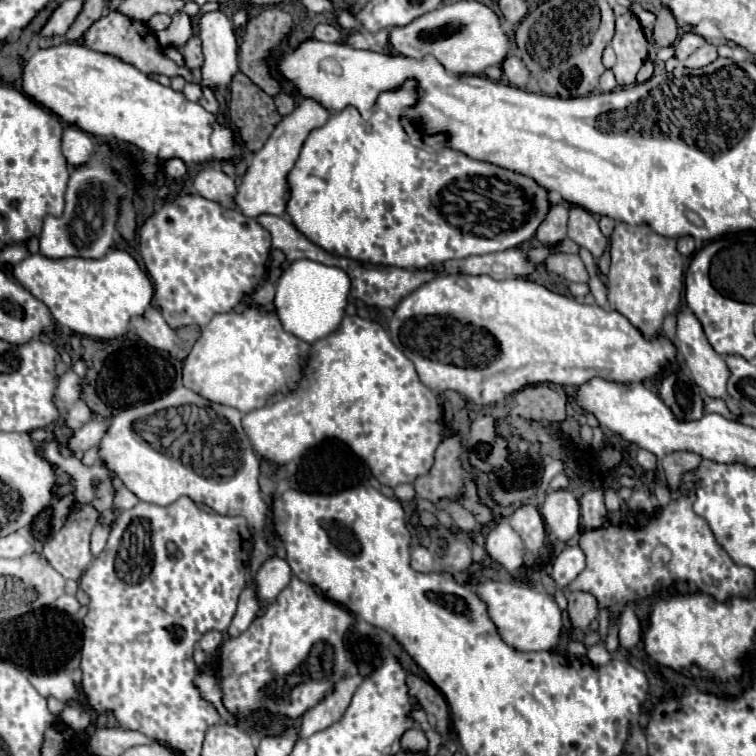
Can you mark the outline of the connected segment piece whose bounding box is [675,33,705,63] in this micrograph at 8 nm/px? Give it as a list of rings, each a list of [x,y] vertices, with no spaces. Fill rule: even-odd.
[[[685,33],[681,39],[679,39],[679,43],[677,43],[677,47],[675,47],[675,57],[683,63],[695,49],[699,49],[701,45],[705,45],[705,39],[703,37],[699,37],[699,35],[695,35],[695,33]]]

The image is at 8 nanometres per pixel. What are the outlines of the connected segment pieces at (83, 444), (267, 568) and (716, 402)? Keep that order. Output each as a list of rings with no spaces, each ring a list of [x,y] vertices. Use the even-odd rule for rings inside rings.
[[[93,419],[93,421],[85,423],[79,431],[75,431],[75,435],[69,441],[69,447],[73,449],[73,453],[77,457],[81,457],[87,449],[97,447],[99,439],[103,439],[105,433],[107,433],[107,421],[105,419]]]
[[[273,557],[267,563],[263,563],[257,571],[257,593],[263,601],[273,601],[277,597],[277,593],[289,583],[291,579],[291,567],[287,565],[287,561]]]
[[[705,397],[703,401],[705,401],[705,411],[709,411],[709,413],[719,413],[719,415],[729,417],[729,419],[737,419],[737,417],[733,417],[733,415],[729,413],[729,409],[725,407],[725,403],[723,403],[721,399],[709,399],[709,397]]]

